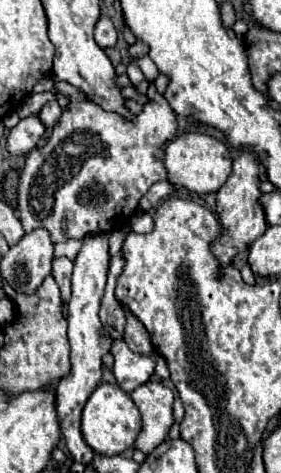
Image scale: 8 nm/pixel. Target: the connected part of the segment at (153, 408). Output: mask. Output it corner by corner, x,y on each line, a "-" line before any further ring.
147,381
131,393
131,399
143,419
143,429
135,447
143,453
151,453
165,441
173,425
173,391
161,381

